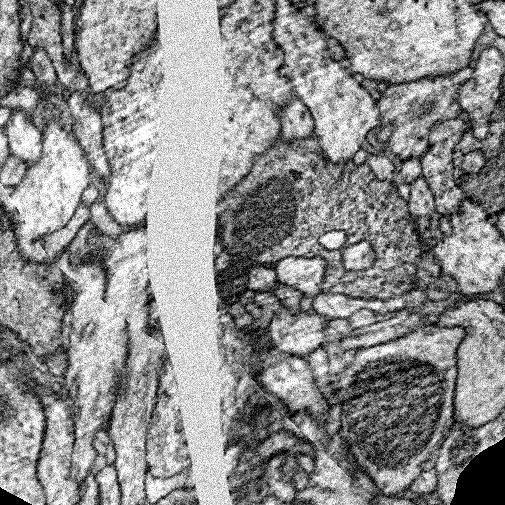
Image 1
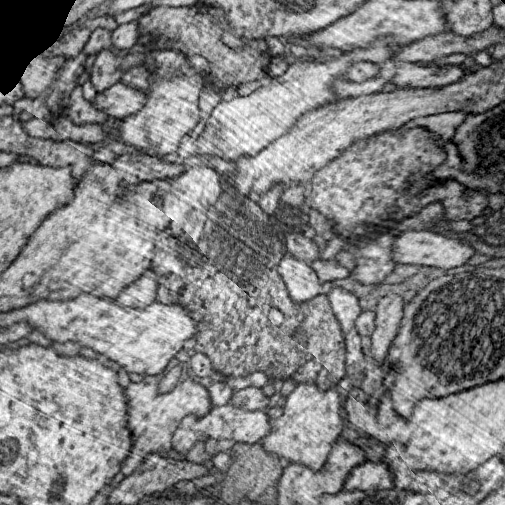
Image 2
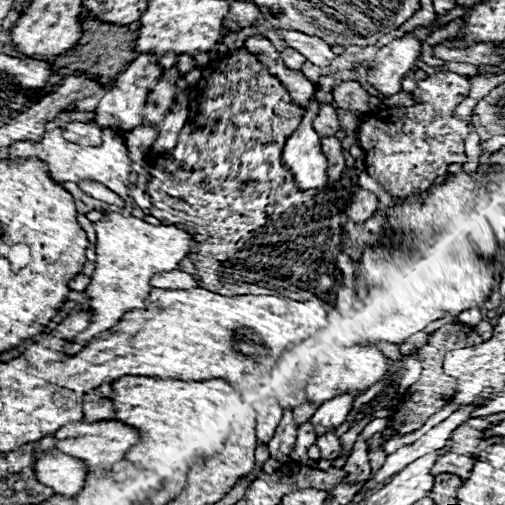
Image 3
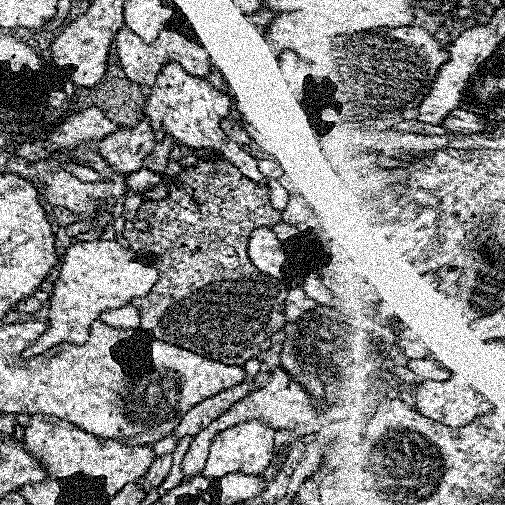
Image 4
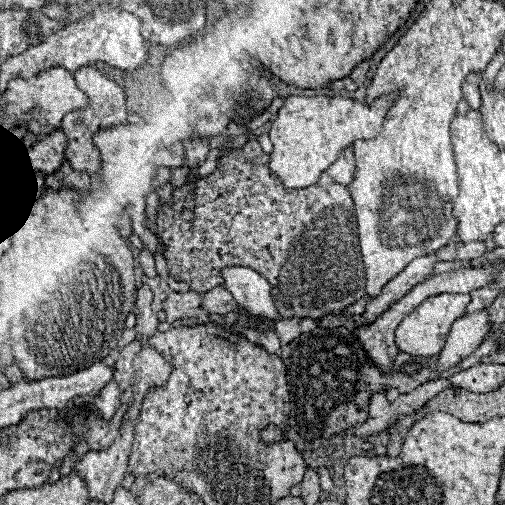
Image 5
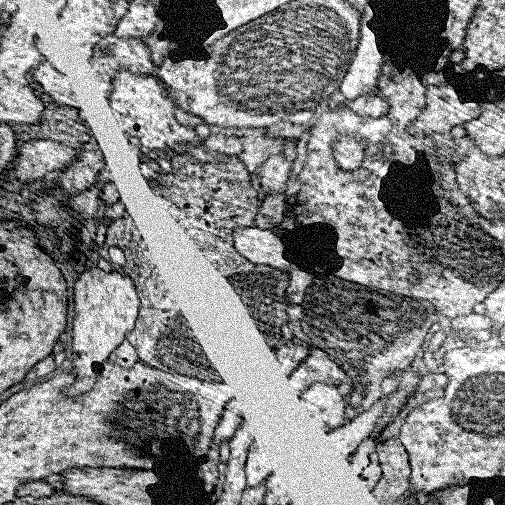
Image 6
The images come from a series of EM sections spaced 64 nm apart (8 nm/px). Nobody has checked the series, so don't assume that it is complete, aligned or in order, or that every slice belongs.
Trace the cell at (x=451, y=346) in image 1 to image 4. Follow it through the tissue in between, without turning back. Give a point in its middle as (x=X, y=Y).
(x=371, y=78)

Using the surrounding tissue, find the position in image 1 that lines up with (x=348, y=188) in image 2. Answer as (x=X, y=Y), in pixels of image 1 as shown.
(x=226, y=379)

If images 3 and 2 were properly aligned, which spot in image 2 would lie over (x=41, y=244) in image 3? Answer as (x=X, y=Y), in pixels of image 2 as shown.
(x=72, y=395)

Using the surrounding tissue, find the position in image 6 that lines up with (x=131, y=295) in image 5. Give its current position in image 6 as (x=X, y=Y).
(x=267, y=122)

